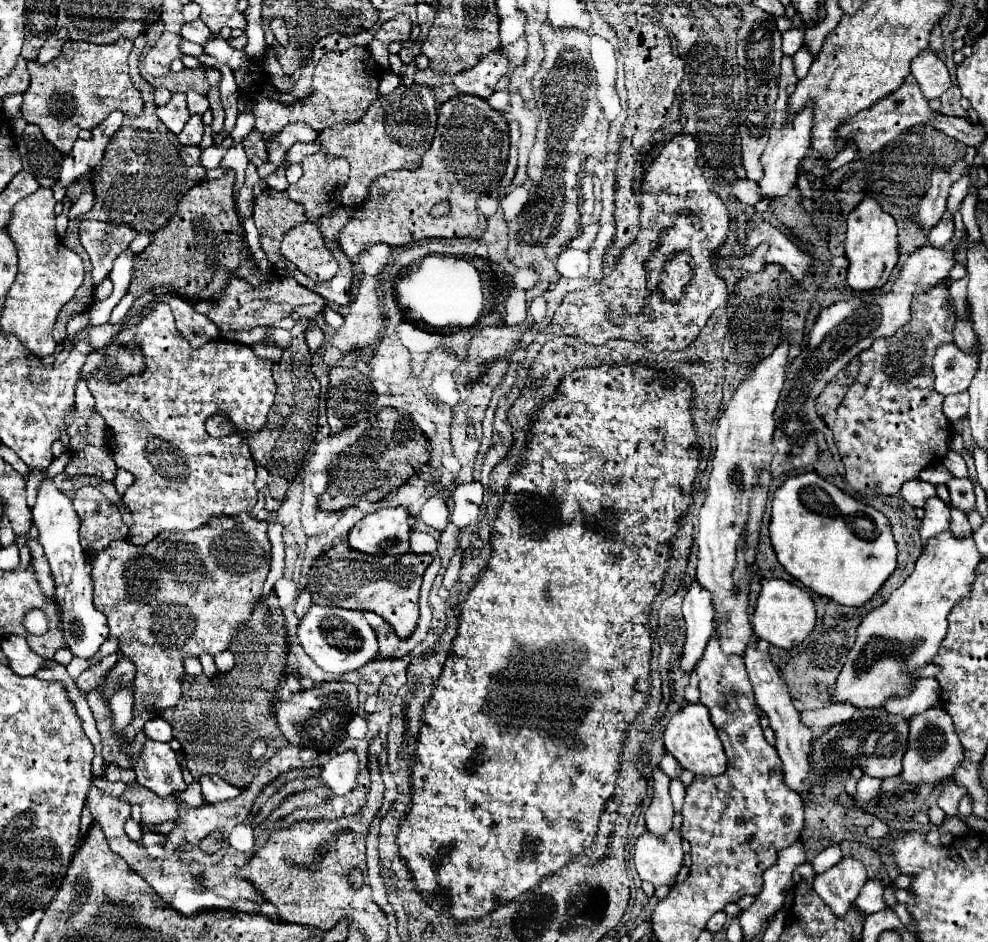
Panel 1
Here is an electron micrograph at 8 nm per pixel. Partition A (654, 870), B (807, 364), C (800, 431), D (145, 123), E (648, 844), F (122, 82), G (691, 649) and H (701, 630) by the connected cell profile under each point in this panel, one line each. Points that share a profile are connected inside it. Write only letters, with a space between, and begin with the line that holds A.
A E
B C
D
F
G H

